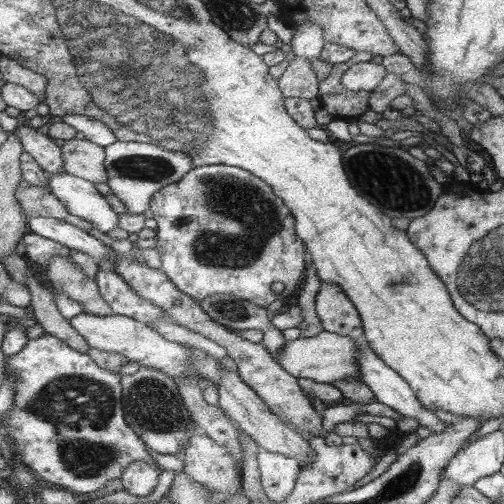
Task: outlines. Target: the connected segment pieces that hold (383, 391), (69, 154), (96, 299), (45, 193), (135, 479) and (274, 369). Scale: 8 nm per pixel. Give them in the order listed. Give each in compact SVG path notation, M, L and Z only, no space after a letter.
M369 342L360 343L358 346L358 365L362 370L361 380L368 386L368 388L374 393L375 400L386 404L390 408L394 409L401 415L407 415L408 417L416 418L421 426L433 431L432 434L439 434L446 431L450 426L445 424L437 418L434 410L429 410L423 403L417 398L415 390L411 388L406 378L403 378L394 368L391 368L372 348Z
M72 138L62 146L64 170L79 178L108 184L108 170L104 165L106 147L89 139Z
M71 257L52 259L46 275L55 289L83 304L85 313L99 316L111 316L114 313L110 303L103 298L96 279L72 262Z
M33 186L19 188L16 192L28 220L33 217L63 219L83 230L93 230L94 224L69 212L69 209L49 189Z
M133 462L127 466L121 479L127 493L137 497L145 497L155 490L159 484L159 470L149 462Z
M119 256L116 259L113 271L125 278L133 290L136 290L143 298L155 303L155 306L162 308L167 316L179 326L198 332L226 348L228 356L237 364L237 371L241 378L262 396L262 399L275 414L285 418L299 430L321 436L323 420L317 414L313 400L303 393L303 388L299 386L297 377L291 374L282 363L277 362L275 355L263 344L263 341L255 343L246 340L238 331L230 329L223 323L211 318L211 315L203 310L200 302L196 301L190 294L185 294L182 290L179 290L179 287L167 276L163 269L149 268L142 260L138 261L131 257Z

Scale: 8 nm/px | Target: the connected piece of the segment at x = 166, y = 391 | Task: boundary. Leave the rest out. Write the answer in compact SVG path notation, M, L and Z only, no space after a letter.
M143 365L136 373L122 376L123 408L127 422L136 430L149 448L163 454L176 454L191 438L188 426L193 422L184 402L177 380L170 374Z

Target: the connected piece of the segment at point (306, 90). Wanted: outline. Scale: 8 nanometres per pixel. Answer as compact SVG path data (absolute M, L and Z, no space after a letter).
M303 56L295 57L279 78L279 86L286 98L319 98L320 80L311 66L311 60Z

